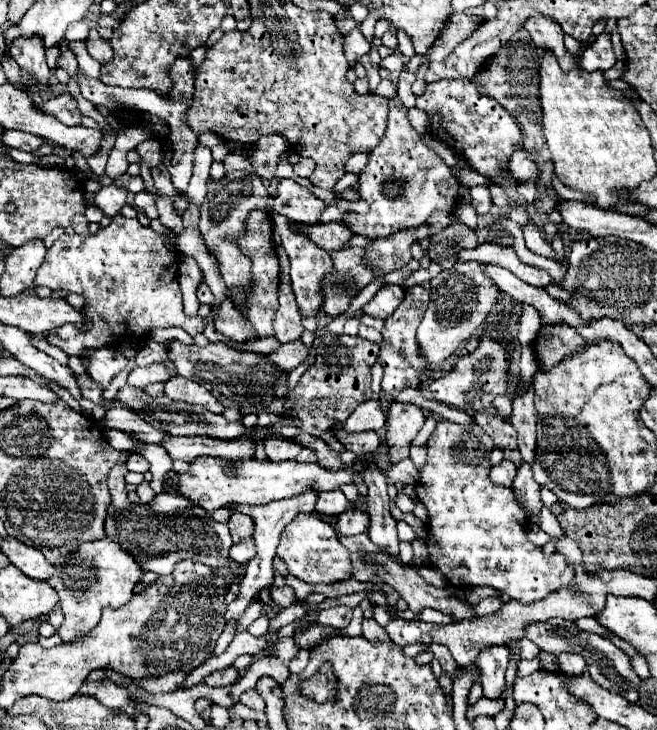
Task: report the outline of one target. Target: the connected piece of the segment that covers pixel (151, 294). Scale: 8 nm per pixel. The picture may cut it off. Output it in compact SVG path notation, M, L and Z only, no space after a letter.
M105 186L95 196L95 206L103 210L105 216L111 216L113 222L101 228L93 236L79 234L61 234L53 246L47 250L41 268L37 270L37 282L47 284L49 288L59 288L51 280L53 270L65 268L61 272L69 274L73 284L69 292L77 292L85 298L83 318L85 330L79 330L75 324L65 324L51 330L45 340L63 348L69 356L85 356L89 348L113 346L113 344L135 344L141 342L151 330L181 326L191 336L203 332L205 324L199 316L185 316L179 288L179 252L171 248L171 238L157 234L149 226L141 226L135 218L129 220L121 216L120 210L126 204L127 190L117 186Z

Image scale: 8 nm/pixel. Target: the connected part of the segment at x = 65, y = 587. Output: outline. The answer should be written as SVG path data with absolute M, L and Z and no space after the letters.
M109 538L81 544L67 560L67 564L57 566L57 574L55 578L49 578L49 584L59 592L59 606L65 614L65 620L59 626L59 636L65 644L73 644L93 630L101 618L103 606L123 606L131 600L133 586L143 572L135 560L119 548L117 540Z

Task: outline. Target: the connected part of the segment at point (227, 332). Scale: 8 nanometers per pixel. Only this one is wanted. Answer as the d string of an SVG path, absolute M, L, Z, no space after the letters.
M225 298L217 310L211 308L211 320L209 320L219 334L233 342L245 342L249 338L257 338L257 332L251 328L251 322L241 318L237 314L231 298Z

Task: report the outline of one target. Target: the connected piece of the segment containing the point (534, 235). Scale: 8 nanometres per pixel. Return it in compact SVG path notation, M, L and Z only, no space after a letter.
M529 222L527 226L523 226L523 236L525 236L525 242L527 242L527 248L535 254L541 254L541 256L547 256L547 258L555 258L555 252L549 244L545 244L543 236L541 236L541 230Z

